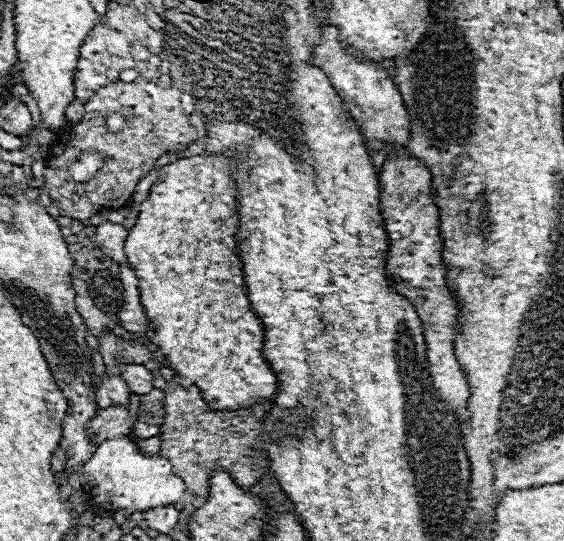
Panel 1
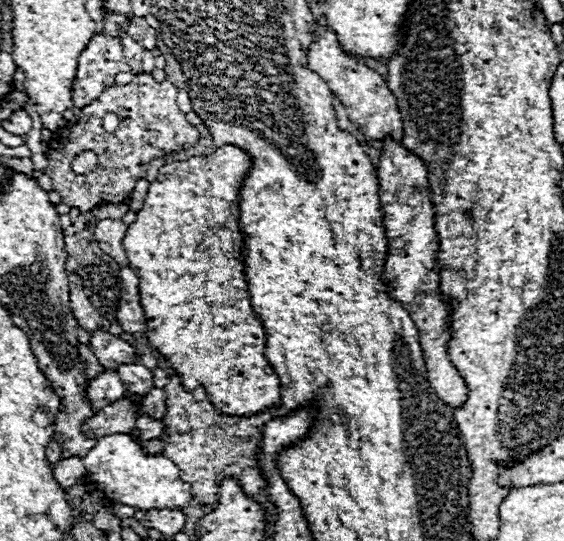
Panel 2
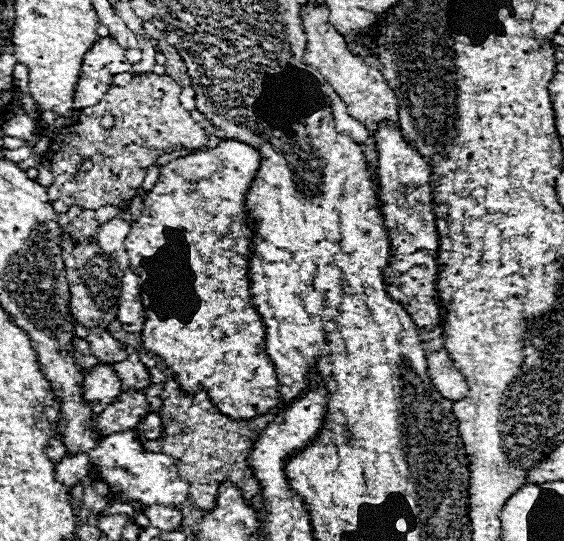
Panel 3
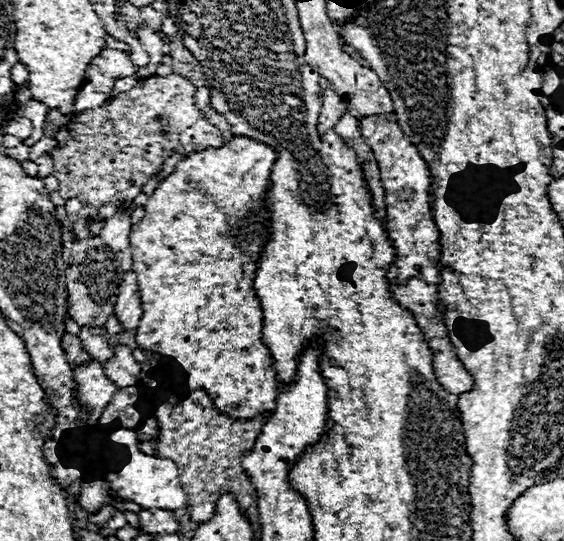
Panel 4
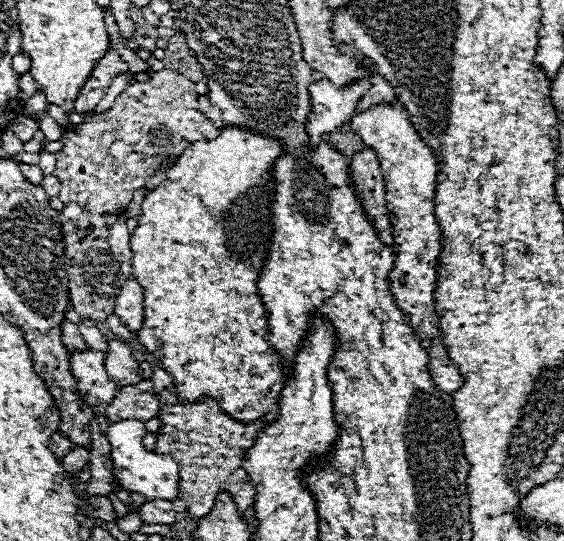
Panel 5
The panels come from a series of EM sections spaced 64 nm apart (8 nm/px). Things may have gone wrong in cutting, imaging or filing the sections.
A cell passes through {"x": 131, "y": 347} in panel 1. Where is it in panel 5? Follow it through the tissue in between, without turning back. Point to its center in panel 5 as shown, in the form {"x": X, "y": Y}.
{"x": 97, "y": 340}

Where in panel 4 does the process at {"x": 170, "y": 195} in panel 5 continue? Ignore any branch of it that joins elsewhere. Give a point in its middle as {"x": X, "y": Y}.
{"x": 199, "y": 248}

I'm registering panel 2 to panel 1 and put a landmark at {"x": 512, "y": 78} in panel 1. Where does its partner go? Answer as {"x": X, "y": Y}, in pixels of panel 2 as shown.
{"x": 500, "y": 82}

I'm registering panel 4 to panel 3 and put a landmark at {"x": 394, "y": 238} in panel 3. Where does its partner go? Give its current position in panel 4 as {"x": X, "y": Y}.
{"x": 395, "y": 240}

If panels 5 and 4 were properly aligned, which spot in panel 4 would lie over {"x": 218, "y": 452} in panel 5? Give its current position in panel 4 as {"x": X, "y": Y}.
{"x": 217, "y": 455}

